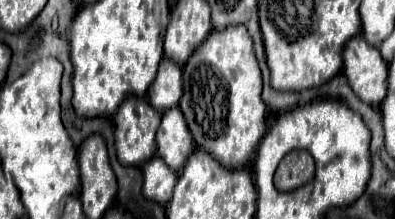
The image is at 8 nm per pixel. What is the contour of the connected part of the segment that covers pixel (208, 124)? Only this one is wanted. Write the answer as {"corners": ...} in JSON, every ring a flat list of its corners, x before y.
{"corners":[[237,25,213,31,205,39,205,45,189,57,189,65,183,67,183,83,185,93,179,109,185,115,195,145,213,155,229,171,245,167,267,131,267,105,261,101,261,71,247,29]]}

